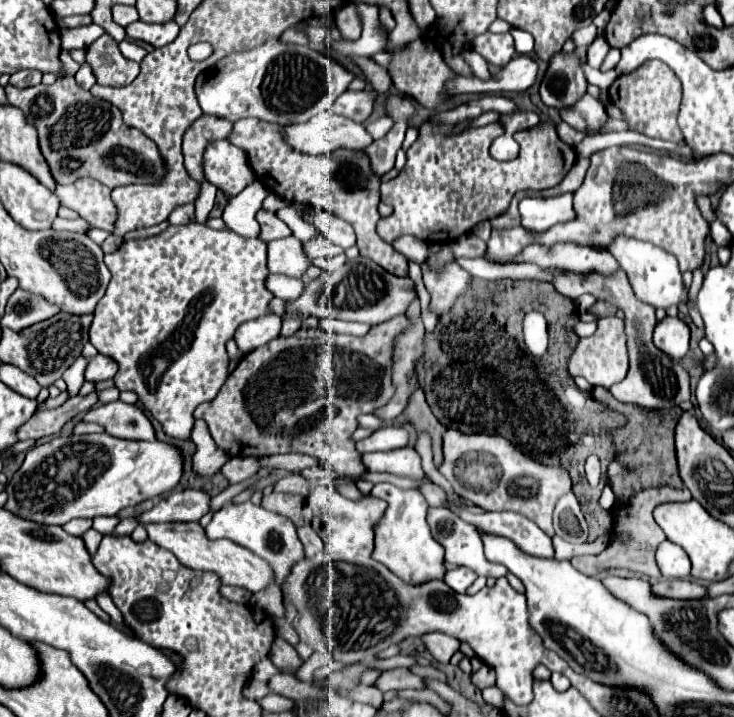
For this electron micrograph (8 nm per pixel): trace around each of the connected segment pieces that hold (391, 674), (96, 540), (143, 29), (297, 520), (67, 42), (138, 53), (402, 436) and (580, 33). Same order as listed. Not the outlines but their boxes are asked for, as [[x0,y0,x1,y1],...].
[[374,668,424,692],[82,528,102,552],[126,22,180,48],[262,494,304,526],[62,24,104,50],[120,40,146,62],[356,428,408,452],[572,24,596,46]]

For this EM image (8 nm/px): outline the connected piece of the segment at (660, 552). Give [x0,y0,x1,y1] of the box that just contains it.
[656,540,690,578]

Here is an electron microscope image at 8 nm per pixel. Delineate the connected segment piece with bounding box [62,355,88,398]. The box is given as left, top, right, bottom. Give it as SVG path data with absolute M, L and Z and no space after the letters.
M81 355L63 373L62 378L66 382L70 398L78 395L79 390L85 381L84 372L87 364L88 360Z

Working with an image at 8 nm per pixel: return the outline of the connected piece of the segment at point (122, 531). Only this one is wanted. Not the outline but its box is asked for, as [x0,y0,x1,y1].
[112,518,138,536]

